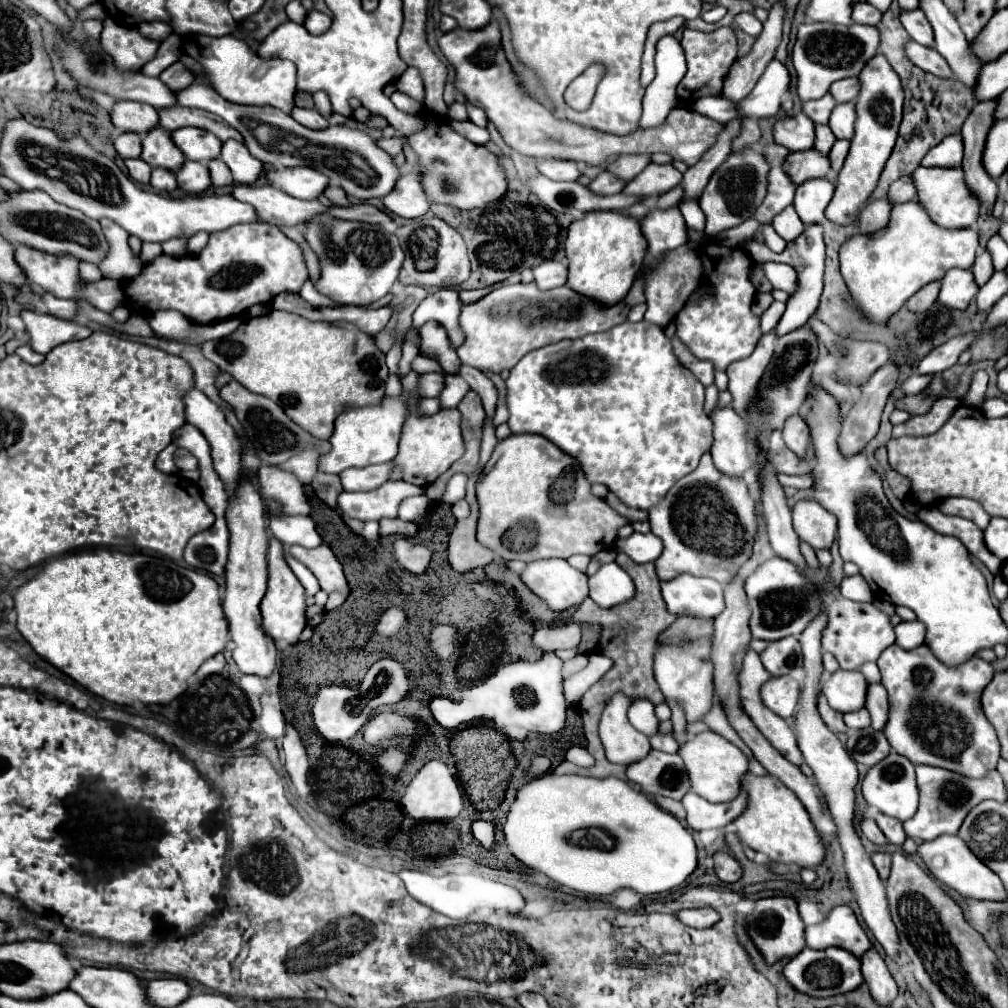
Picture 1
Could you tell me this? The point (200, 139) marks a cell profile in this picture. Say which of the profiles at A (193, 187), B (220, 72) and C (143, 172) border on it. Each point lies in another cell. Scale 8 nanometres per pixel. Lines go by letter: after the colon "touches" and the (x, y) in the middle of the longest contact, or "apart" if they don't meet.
A: touches (196, 161)
B: apart
C: apart

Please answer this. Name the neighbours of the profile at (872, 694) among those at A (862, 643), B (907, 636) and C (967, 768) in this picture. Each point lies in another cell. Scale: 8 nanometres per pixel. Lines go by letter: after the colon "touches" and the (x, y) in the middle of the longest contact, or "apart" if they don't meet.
A: apart
B: apart
C: touches (888, 704)

